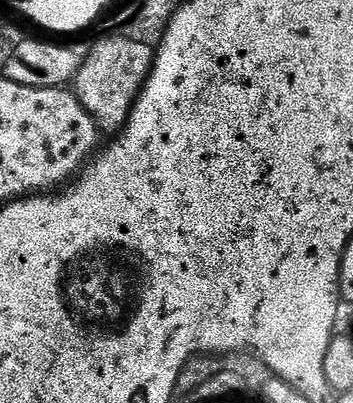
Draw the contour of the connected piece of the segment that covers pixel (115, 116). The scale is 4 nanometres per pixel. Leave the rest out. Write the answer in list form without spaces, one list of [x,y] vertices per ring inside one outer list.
[[[127,36],[104,38],[89,54],[83,55],[80,70],[74,79],[74,93],[82,108],[90,112],[97,127],[105,135],[115,136],[124,129],[132,106],[150,76],[153,61],[153,47]]]

